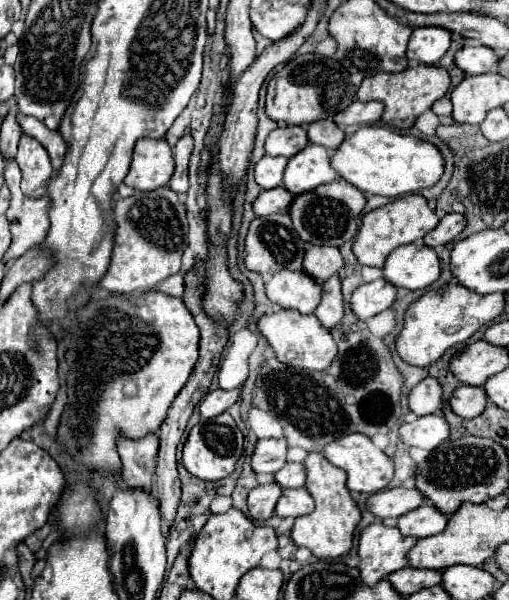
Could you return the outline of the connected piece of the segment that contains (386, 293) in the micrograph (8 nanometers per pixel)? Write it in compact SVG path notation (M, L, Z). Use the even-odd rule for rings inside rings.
M377 279L371 283L359 285L351 295L351 309L357 319L365 321L385 309L389 309L395 301L395 287L385 279Z

